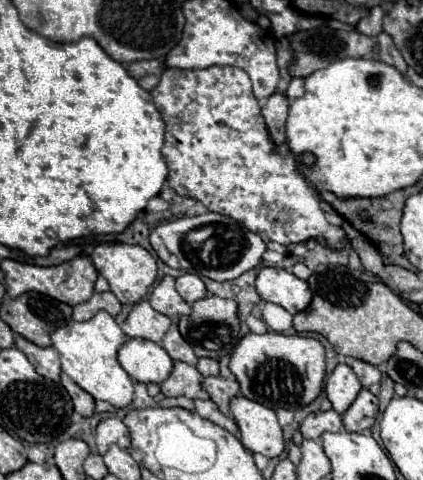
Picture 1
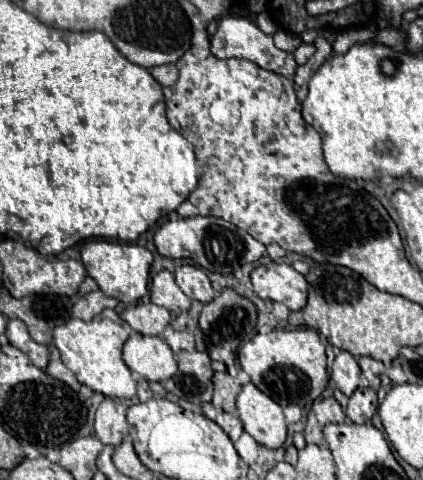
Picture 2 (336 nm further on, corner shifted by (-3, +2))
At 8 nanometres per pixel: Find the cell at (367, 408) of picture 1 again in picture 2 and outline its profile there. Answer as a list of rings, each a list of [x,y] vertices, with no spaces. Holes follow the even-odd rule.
[[[357,388],[347,404],[347,418],[355,424],[365,424],[377,412],[377,392],[373,388]]]

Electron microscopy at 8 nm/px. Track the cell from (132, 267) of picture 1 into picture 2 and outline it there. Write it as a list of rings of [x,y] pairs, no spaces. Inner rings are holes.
[[[89,240],[81,248],[81,262],[85,264],[87,274],[97,282],[97,286],[111,298],[117,298],[125,304],[133,304],[147,294],[149,266],[153,254],[137,244],[127,242],[109,242],[109,240]]]

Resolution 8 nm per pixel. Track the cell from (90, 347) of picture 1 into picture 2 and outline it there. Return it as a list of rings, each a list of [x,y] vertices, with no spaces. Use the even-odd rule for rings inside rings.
[[[103,310],[89,322],[71,318],[53,330],[53,344],[61,352],[61,362],[77,376],[77,380],[95,392],[109,398],[133,398],[135,380],[131,370],[121,358],[125,340],[131,334],[131,326],[117,316],[115,310]]]

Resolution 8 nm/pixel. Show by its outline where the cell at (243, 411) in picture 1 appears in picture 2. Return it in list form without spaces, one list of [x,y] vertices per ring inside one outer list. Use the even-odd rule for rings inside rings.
[[[245,384],[237,396],[237,416],[259,444],[267,448],[283,446],[287,438],[287,422],[283,408],[263,394],[255,384]]]

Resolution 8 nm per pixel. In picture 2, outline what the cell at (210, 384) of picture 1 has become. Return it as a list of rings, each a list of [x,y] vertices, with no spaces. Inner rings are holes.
[[[217,372],[213,376],[213,384],[215,384],[215,394],[213,394],[213,406],[217,410],[223,410],[223,412],[229,412],[233,414],[235,412],[235,398],[237,394],[241,392],[241,386],[225,372]]]

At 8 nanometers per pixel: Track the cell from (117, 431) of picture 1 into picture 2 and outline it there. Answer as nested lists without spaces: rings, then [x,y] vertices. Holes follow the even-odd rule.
[[[105,398],[95,414],[95,434],[103,444],[119,446],[129,432],[125,408],[115,398]]]

